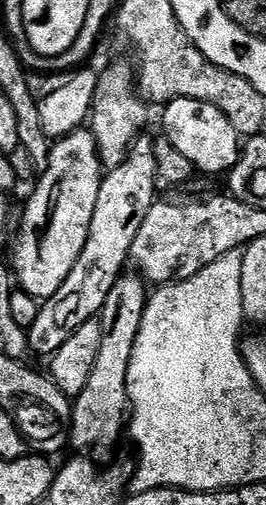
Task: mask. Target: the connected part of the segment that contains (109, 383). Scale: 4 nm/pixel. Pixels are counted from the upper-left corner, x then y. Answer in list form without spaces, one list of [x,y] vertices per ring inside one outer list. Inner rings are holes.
[[[126,272],[111,287],[99,314],[103,343],[99,357],[87,378],[87,387],[72,398],[73,420],[69,427],[69,445],[77,451],[101,449],[113,445],[121,437],[121,428],[126,428],[129,408],[127,371],[131,367],[131,351],[135,351],[135,339],[143,323],[143,311],[147,300],[147,285],[136,272]],[[146,289],[146,293],[145,293]]]

